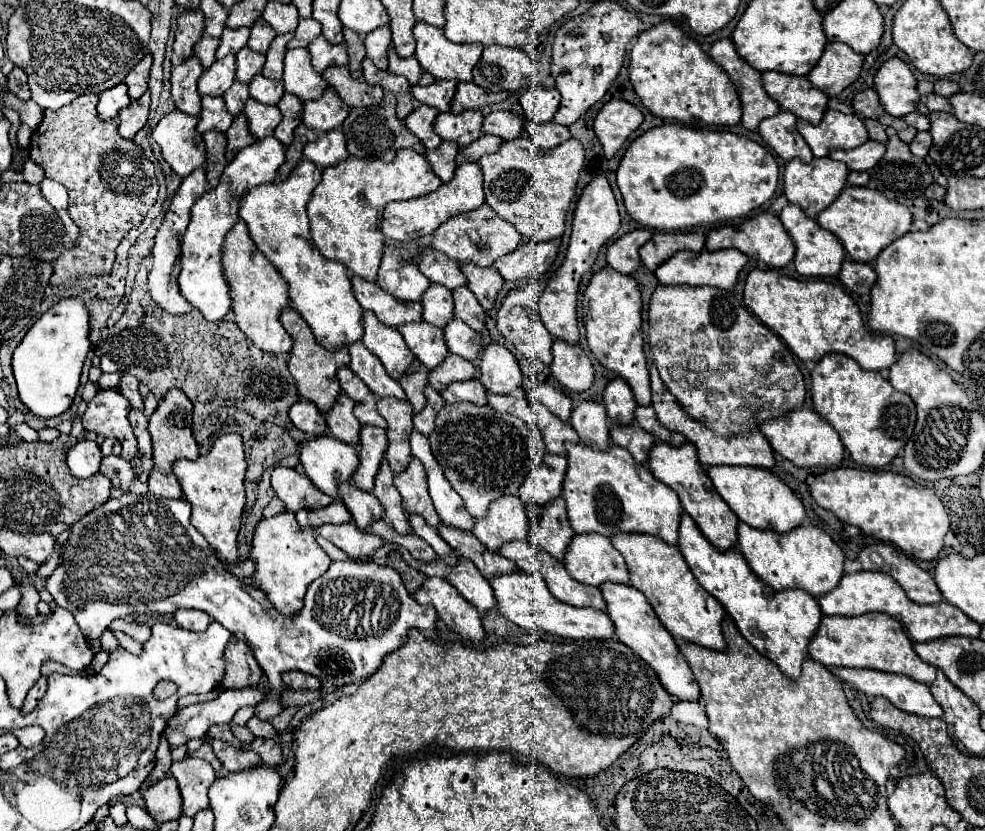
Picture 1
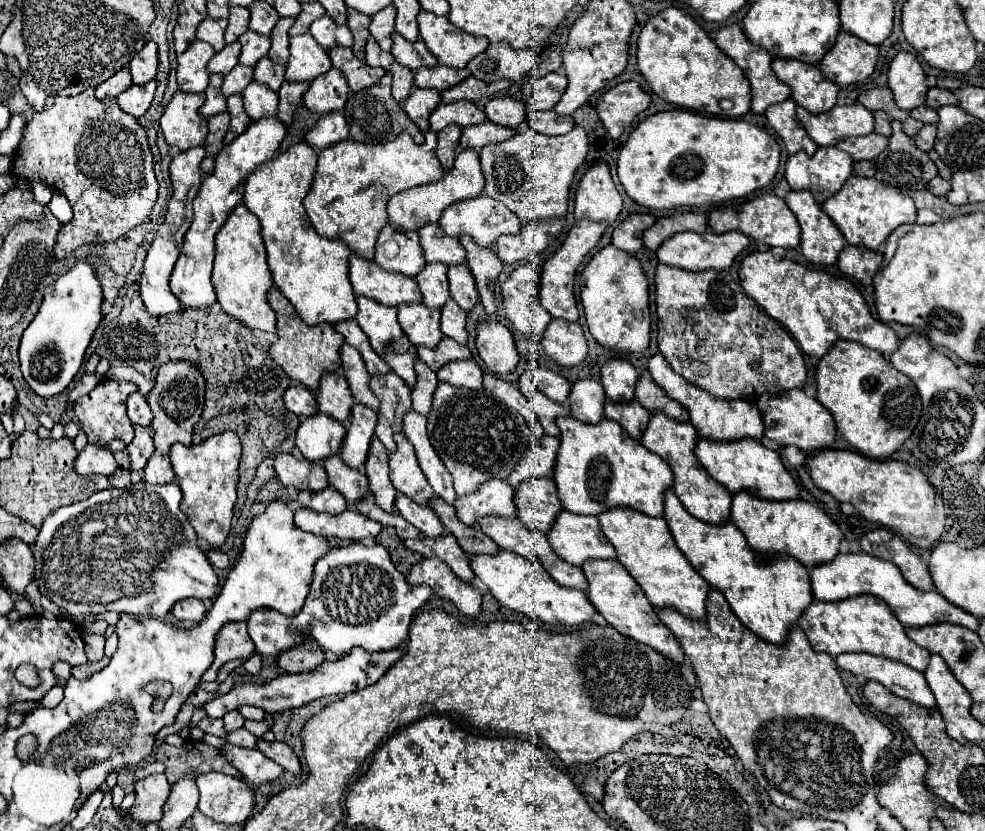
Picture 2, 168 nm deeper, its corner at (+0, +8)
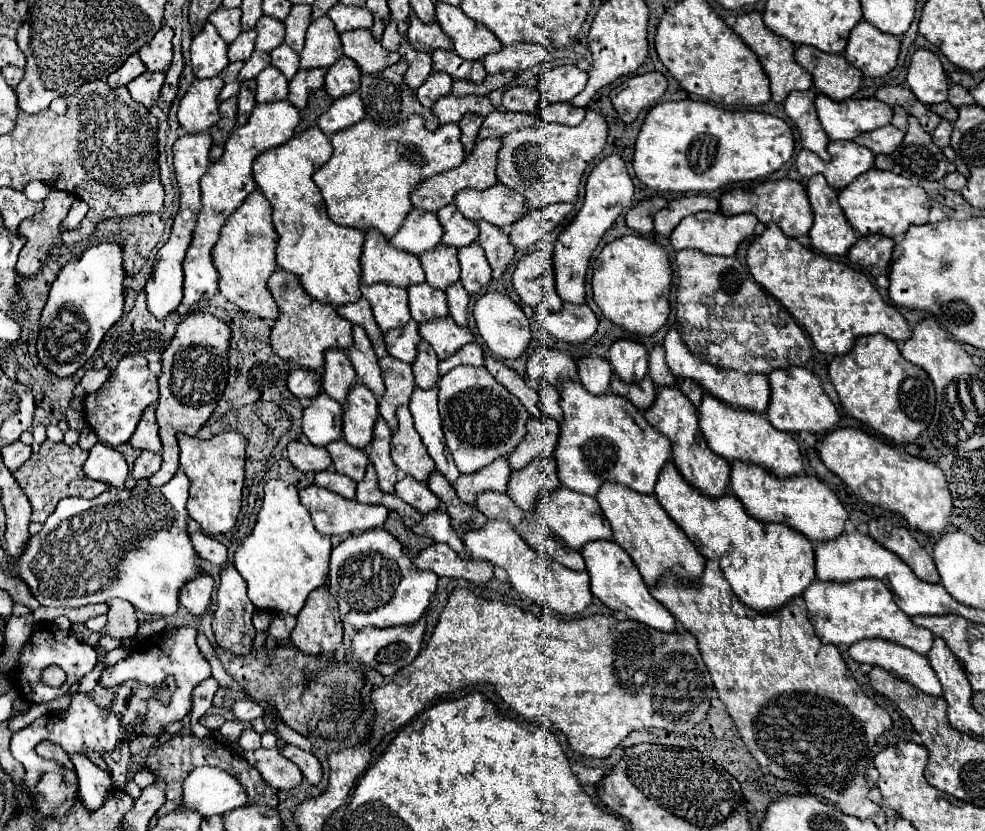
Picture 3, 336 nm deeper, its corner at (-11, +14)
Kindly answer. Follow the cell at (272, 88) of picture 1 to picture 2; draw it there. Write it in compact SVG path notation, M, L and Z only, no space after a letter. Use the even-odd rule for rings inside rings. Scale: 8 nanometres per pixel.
M261 58L255 66L255 80L277 92L285 80L285 66L275 64L269 58Z

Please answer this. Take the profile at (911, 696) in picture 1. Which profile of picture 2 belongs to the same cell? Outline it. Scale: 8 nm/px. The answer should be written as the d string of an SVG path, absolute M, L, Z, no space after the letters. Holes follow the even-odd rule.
M857 652L837 656L837 666L851 674L861 674L867 680L881 682L899 698L907 698L925 708L935 708L933 692L929 690L923 672L903 662L887 660L883 656L871 656L867 652Z

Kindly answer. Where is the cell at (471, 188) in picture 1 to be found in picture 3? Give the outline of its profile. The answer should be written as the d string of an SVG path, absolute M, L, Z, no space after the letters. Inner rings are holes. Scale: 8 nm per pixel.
M486 138L486 140L478 140L474 150L464 158L464 162L458 168L452 168L450 172L438 174L434 178L428 178L424 184L420 184L412 194L412 206L420 208L424 212L438 212L442 206L448 206L454 198L454 194L458 194L460 190L466 188L474 188L474 190L486 190L490 186L494 186L496 180L496 162L498 162L498 150L500 150L500 140L498 138Z

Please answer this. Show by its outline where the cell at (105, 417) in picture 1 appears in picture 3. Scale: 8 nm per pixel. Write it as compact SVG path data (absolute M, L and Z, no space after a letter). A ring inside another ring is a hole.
M126 356L118 362L116 370L112 372L112 380L108 380L100 390L84 398L84 414L88 424L104 444L118 446L132 438L144 408L156 404L156 400L158 380L150 374L148 362L142 356Z

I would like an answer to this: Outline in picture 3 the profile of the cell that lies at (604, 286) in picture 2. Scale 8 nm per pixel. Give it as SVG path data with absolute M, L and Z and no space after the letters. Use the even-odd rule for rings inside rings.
M638 234L618 238L606 244L594 260L594 302L598 304L606 320L620 326L622 330L638 336L652 336L668 320L670 274L670 262L662 246Z

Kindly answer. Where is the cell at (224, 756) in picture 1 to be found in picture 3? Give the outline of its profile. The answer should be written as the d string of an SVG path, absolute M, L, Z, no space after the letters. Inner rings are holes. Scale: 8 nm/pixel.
M278 748L248 750L248 752L242 752L242 756L262 774L262 778L274 790L290 790L290 788L298 786L302 780L300 768L294 762L290 762L288 758L284 758Z

